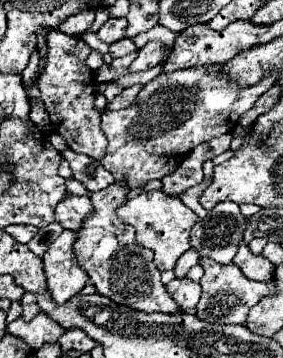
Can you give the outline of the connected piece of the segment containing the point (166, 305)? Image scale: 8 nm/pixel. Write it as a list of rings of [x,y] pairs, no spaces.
[[[115,182],[109,188],[91,194],[95,212],[83,222],[83,228],[77,230],[79,236],[75,242],[77,260],[81,262],[81,268],[89,274],[91,282],[95,284],[101,296],[107,296],[121,306],[129,306],[133,310],[141,310],[147,314],[151,312],[179,314],[183,310],[165,290],[165,284],[161,282],[161,272],[153,262],[153,252],[149,248],[139,246],[135,242],[133,228],[123,224],[115,214],[115,210],[127,202],[127,194],[129,188],[123,182]]]

